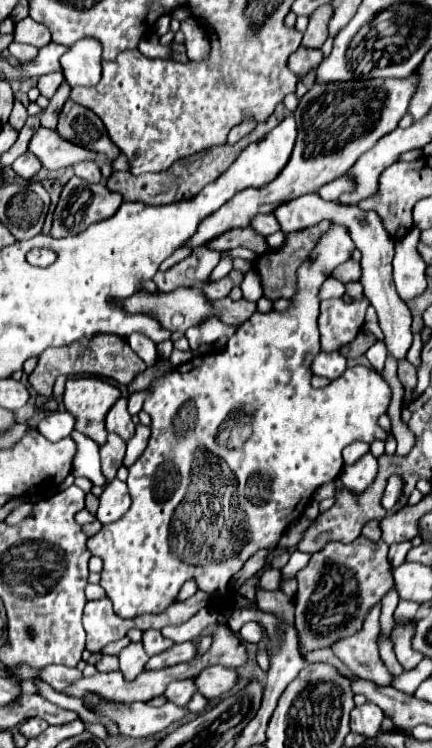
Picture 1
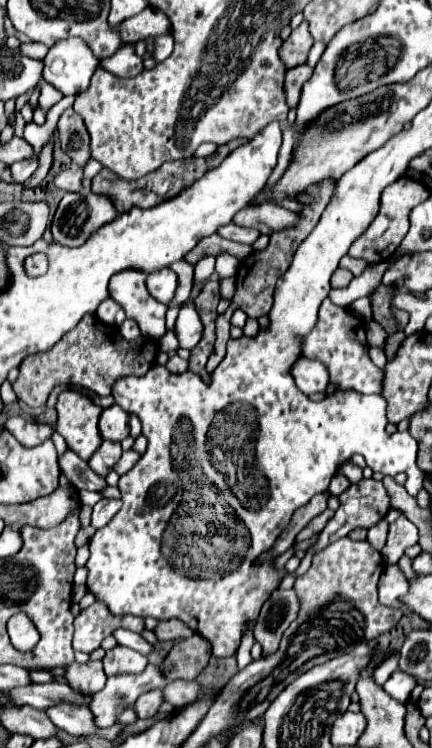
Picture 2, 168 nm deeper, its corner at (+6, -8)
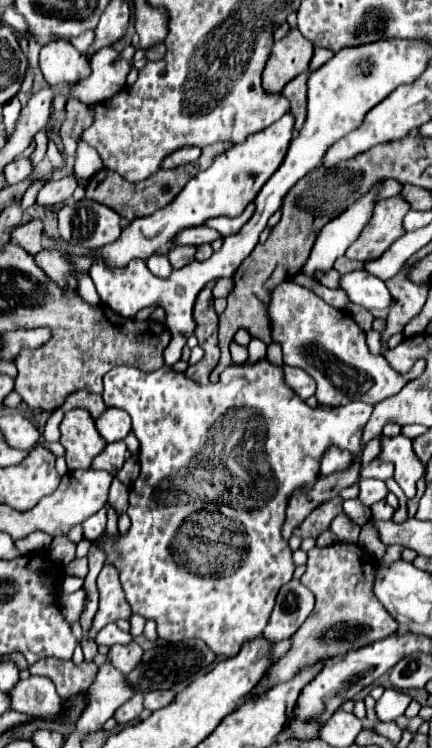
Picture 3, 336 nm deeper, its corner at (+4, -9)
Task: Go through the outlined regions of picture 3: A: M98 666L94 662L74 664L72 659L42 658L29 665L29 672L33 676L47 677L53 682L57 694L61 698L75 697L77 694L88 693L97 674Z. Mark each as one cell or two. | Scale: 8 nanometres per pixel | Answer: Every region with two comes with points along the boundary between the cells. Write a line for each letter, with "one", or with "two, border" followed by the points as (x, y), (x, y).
A: one

